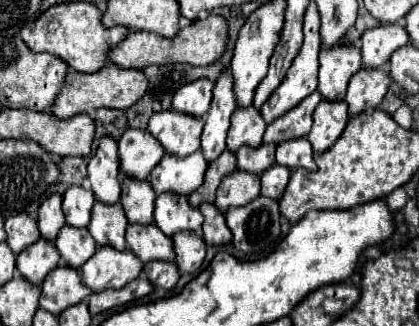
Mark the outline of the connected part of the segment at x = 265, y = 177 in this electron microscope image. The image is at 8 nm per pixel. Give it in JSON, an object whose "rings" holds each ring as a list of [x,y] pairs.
{"rings":[[[274,165],[270,171],[264,171],[260,175],[260,183],[262,183],[260,193],[270,199],[280,199],[288,185],[288,177],[290,177],[290,169],[286,169],[282,165]]]}

